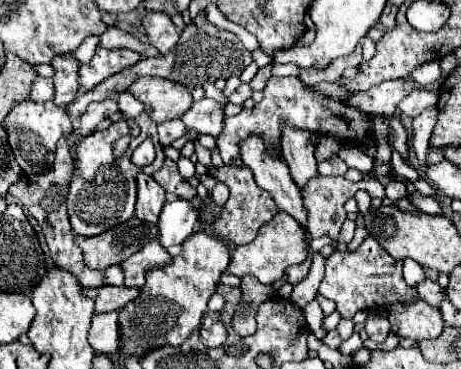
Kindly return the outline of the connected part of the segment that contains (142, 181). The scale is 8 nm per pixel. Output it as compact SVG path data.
M138 173L138 201L136 201L136 217L140 221L156 223L158 215L162 211L162 205L166 203L166 191L154 181L154 177L146 173Z

